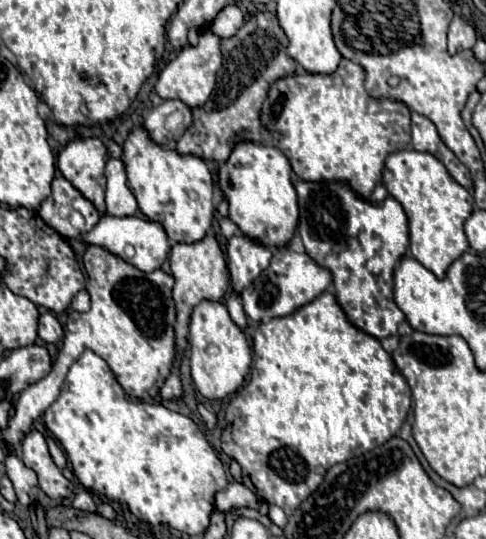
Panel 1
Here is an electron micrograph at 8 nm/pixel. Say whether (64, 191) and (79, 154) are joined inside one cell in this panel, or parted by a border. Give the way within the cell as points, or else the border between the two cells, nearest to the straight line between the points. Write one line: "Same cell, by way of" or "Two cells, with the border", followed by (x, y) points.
Two cells, with the border (59, 174), (68, 179), (73, 184), (73, 187), (81, 191), (89, 201), (92, 201), (96, 210), (99, 210), (102, 216)

